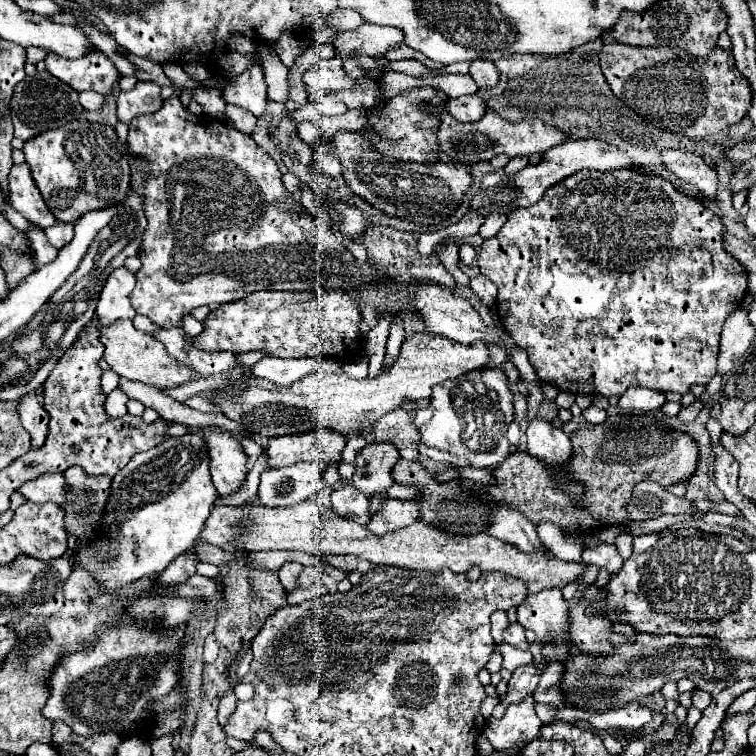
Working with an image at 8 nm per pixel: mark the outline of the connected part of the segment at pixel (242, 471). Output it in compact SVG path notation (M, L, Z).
M204 433L204 439L208 441L208 453L212 457L210 461L210 473L212 483L218 489L220 497L230 497L238 493L246 481L248 475L248 455L244 449L232 439L230 435L222 433Z

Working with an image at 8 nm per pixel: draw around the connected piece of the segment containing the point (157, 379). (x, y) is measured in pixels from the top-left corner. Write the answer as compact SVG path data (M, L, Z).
M118 319L110 325L100 325L98 331L100 331L100 343L104 345L104 361L110 365L112 371L116 371L122 377L128 377L132 381L150 383L160 389L196 379L196 377L192 377L192 373L188 373L188 369L184 369L184 365L180 365L178 361L172 361L168 357L164 345L160 345L158 339L150 337L144 331L134 329L130 319Z

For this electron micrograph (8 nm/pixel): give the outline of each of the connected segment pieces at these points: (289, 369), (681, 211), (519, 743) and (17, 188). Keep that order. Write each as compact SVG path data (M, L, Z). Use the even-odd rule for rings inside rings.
M264 357L254 367L252 373L256 377L264 377L276 385L292 385L300 381L302 377L314 373L314 371L326 371L326 373L340 373L340 363L334 359L318 359L318 357L306 357L306 359L280 359L280 357Z
M584 169L584 171L578 171L570 177L566 177L564 181L556 183L554 187L550 187L546 193L544 193L544 205L532 205L532 207L524 207L524 209L514 209L510 215L508 215L508 221L502 225L502 229L498 231L498 235L494 235L492 239L486 239L482 243L482 249L480 249L480 257L478 257L478 267L480 267L480 273L484 277L488 277L492 283L496 283L498 287L498 299L496 299L496 313L498 313L498 319L500 323L504 325L504 329L512 335L512 339L516 341L516 345L520 345L522 349L526 349L540 381L544 383L554 383L558 387L562 387L562 391L568 391L568 393L586 393L586 395L604 395L604 397L620 397L620 393L624 393L624 389L628 387L648 387L648 389L654 389L654 391L676 391L676 393L686 393L690 389L690 385L694 383L708 383L710 381L710 375L716 375L716 353L718 353L718 347L720 347L720 331L724 327L724 321L728 319L730 313L734 313L734 309L740 307L740 301L744 299L744 293L746 293L746 269L738 263L738 261L732 261L736 259L732 253L728 253L730 257L726 257L726 251L724 251L724 223L720 221L720 217L714 213L714 211L706 211L704 203L700 203L696 197L676 189L672 183L658 175L658 173L650 173L646 169L646 173L640 173L636 169L616 169L616 171L594 171L594 169ZM560 193L572 193L572 197L580 197L580 201L584 201L584 197L594 197L594 205L552 205L552 201L556 201L556 197L560 197Z
M534 699L522 701L520 705L510 705L502 719L488 719L484 735L496 751L522 749L526 743L538 737L542 721L534 713Z
M14 165L8 175L8 203L28 221L46 229L56 225L56 217L46 209L44 199L40 197L28 165Z

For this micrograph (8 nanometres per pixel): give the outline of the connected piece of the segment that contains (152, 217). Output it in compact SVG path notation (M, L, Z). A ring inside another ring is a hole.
M168 99L162 109L158 109L152 115L140 115L136 117L136 121L132 121L130 133L128 133L128 149L132 155L142 155L150 161L150 175L146 177L146 181L138 179L134 181L136 191L140 191L146 199L144 199L144 213L148 217L148 225L142 237L142 247L140 247L140 261L142 267L136 273L136 287L130 293L130 301L136 313L146 315L152 323L156 323L162 329L170 329L170 327L178 327L180 319L184 315L188 315L192 309L200 307L200 305L222 305L222 303L230 303L230 301L238 301L242 297L246 297L248 293L260 291L260 289L276 289L276 291L306 291L306 289L314 289L314 287L360 287L364 283L372 283L374 281L374 271L370 269L370 265L366 263L364 267L356 265L352 253L348 249L344 249L344 243L340 243L340 239L326 227L326 225L314 225L312 217L304 217L304 213L294 213L292 211L292 201L288 201L288 197L284 197L284 185L280 181L282 173L278 169L278 163L262 149L256 145L256 141L252 137L244 137L240 131L231 129L226 123L210 116L192 115L188 113L188 109L182 107L180 99Z

